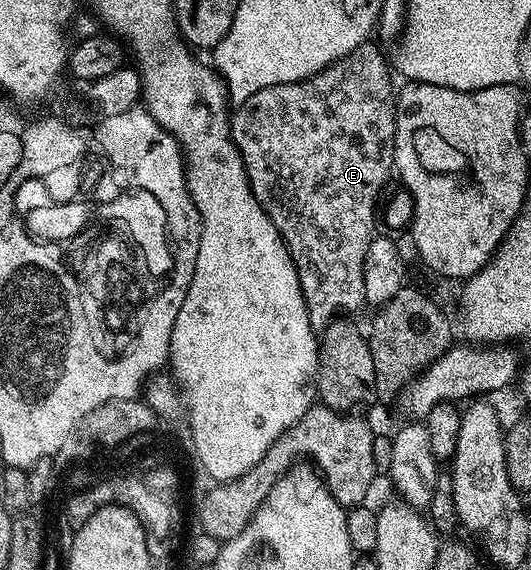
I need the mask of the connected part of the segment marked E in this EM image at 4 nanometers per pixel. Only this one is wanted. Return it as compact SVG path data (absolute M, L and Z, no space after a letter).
M368 41L363 43L357 49L353 49L353 53L349 53L344 59L338 59L336 63L329 64L325 70L317 72L317 74L311 79L302 79L299 83L286 83L285 85L269 85L269 89L261 89L261 93L253 93L253 97L249 97L249 101L245 101L236 106L231 115L231 139L235 143L235 147L241 153L243 164L247 167L249 185L253 189L255 200L265 209L265 213L273 221L273 225L277 225L277 229L281 233L281 237L285 241L285 245L293 257L295 268L297 269L297 277L301 281L301 293L307 302L309 321L311 322L312 327L316 329L326 328L331 322L335 321L337 317L342 316L344 313L349 313L345 311L355 311L359 306L364 306L364 304L367 303L367 298L365 297L365 273L363 272L365 253L369 253L369 245L377 234L377 204L380 202L380 200L378 201L379 194L382 193L383 186L387 183L387 178L389 178L390 175L393 175L393 168L395 166L395 100L397 98L397 87L394 87L394 85L391 84L392 68L389 66L388 56L386 59L386 57L379 52L378 45L380 46L380 44L378 42L375 42L375 44L374 42L375 41Z

